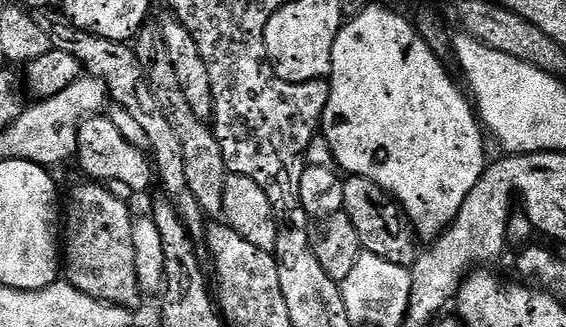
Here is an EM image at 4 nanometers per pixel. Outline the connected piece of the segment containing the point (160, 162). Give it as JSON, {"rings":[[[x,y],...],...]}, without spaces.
{"rings":[[[68,22],[60,23],[50,25],[50,47],[54,51],[71,55],[79,61],[86,75],[103,81],[110,101],[116,107],[127,110],[131,118],[143,128],[148,147],[153,147],[151,163],[155,169],[156,179],[159,184],[161,180],[162,186],[165,187],[165,196],[172,201],[195,241],[204,241],[207,236],[207,217],[199,202],[195,202],[195,194],[191,194],[187,186],[187,173],[183,167],[183,149],[179,147],[179,137],[161,112],[134,47],[124,41],[105,39]]]}

